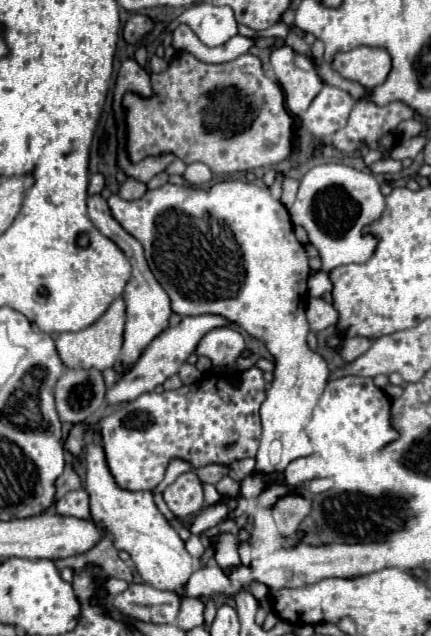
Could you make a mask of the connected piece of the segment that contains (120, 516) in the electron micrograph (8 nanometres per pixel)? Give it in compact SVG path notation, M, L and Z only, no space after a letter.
M94 434L92 442L86 448L86 490L90 494L90 516L92 520L112 536L116 550L126 550L142 576L142 580L158 590L182 592L184 582L194 572L194 560L186 552L184 542L170 522L154 506L152 492L130 492L120 490L106 466L104 450L98 436Z

